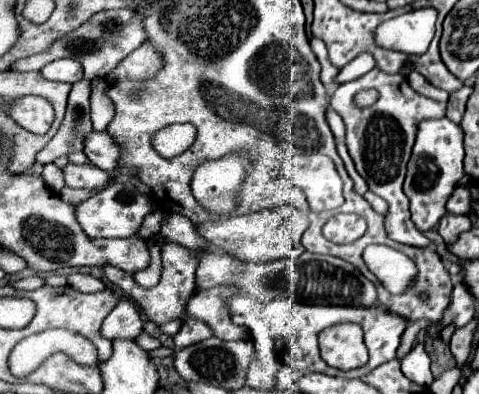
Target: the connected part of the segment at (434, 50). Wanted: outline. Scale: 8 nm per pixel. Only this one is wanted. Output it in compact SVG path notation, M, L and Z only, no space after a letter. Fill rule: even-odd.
M437 32L437 36L435 36L435 40L431 42L429 50L427 50L423 56L411 58L411 66L413 66L415 72L419 72L421 76L425 76L425 80L427 80L429 84L433 84L433 86L437 86L437 88L441 88L441 90L447 90L447 92L455 92L455 90L459 90L459 88L463 86L463 82L457 80L457 78L445 68L445 64L441 62L437 44L439 44L439 32Z

